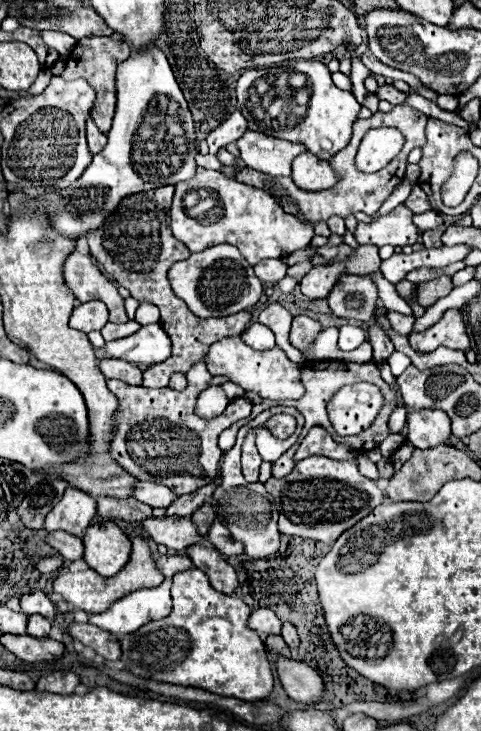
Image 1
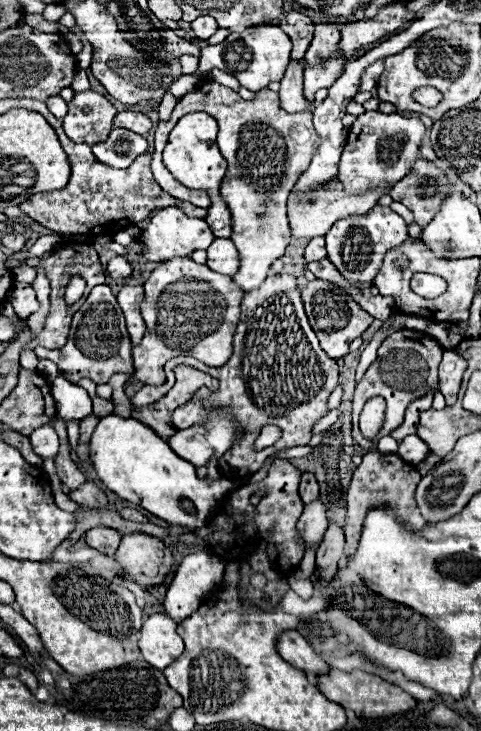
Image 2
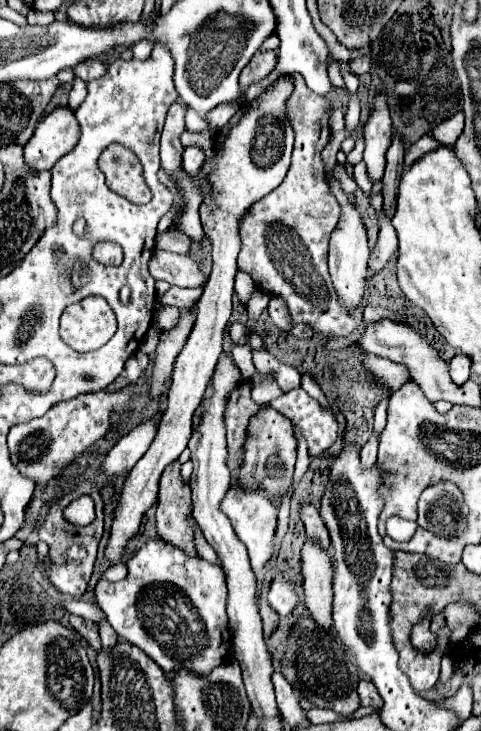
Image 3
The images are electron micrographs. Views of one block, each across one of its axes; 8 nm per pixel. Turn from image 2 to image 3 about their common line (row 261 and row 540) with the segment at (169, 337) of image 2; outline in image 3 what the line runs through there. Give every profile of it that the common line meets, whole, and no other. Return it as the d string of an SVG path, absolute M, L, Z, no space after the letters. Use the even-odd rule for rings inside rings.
M172 462L160 478L156 530L160 538L172 542L178 548L184 548L184 552L188 552L190 556L196 556L194 532L186 522L186 516L190 512L190 488L180 478L180 464Z

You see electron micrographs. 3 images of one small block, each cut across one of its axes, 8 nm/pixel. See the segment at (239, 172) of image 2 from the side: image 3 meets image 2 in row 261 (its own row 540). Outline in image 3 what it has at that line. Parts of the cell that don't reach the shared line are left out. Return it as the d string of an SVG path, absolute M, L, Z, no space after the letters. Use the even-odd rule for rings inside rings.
M232 484L228 494L224 496L224 502L220 504L220 510L230 518L236 536L246 544L254 574L260 574L264 570L264 566L270 562L272 554L274 554L274 536L276 536L276 526L278 526L278 508L264 494L260 496L260 492L242 492L242 490L234 488L234 484Z

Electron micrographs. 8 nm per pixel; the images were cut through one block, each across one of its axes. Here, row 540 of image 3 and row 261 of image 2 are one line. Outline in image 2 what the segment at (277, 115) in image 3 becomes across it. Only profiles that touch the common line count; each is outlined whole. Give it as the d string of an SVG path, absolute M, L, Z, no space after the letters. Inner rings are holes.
M116 256L112 258L108 264L106 264L106 272L112 276L112 278L128 278L132 274L132 268L128 264L126 258L122 256Z

